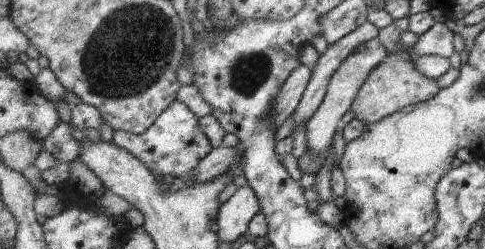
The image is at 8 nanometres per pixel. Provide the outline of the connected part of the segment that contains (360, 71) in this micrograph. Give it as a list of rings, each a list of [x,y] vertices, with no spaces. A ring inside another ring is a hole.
[[[377,37],[356,47],[355,51],[337,69],[331,79],[331,83],[329,83],[329,89],[323,105],[319,107],[319,111],[311,117],[309,123],[306,125],[307,150],[311,151],[313,155],[323,155],[325,151],[331,149],[333,137],[335,137],[335,133],[339,129],[339,121],[343,119],[343,115],[355,103],[355,99],[357,99],[361,88],[365,85],[369,74],[389,57],[387,52],[385,47],[383,47],[383,43]]]

